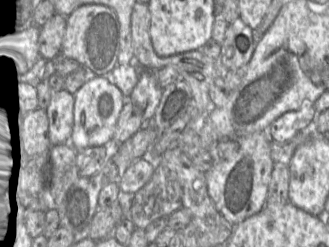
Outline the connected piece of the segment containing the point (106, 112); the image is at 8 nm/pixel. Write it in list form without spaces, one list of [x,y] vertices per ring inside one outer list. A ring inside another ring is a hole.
[[[90,76],[87,81],[73,94],[73,128],[69,140],[76,150],[91,146],[112,145],[118,117],[125,103],[121,90],[105,76]]]

